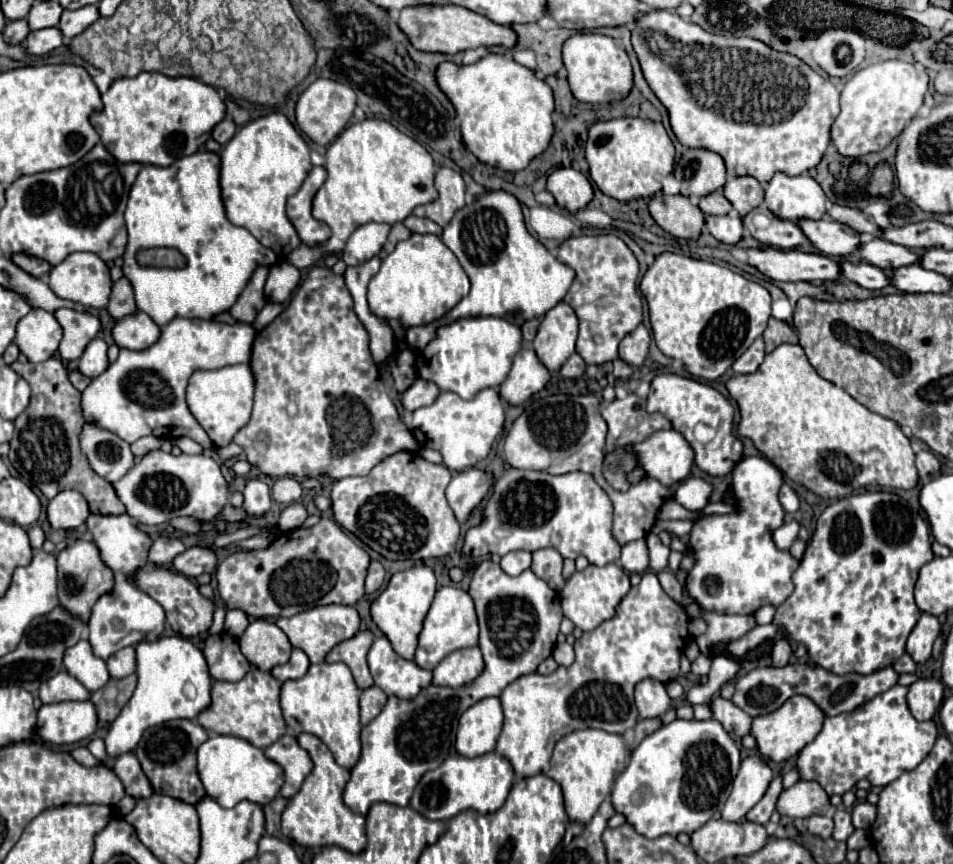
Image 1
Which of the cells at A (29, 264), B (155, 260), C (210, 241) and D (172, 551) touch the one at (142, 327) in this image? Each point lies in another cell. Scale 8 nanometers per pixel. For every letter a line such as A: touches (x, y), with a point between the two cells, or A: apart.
A: apart
B: apart
C: touches (150, 317)
D: apart

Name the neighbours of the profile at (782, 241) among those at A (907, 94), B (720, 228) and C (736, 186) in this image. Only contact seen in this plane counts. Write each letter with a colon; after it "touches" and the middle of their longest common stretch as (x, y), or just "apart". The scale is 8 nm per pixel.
A: apart
B: touches (743, 225)
C: touches (752, 210)

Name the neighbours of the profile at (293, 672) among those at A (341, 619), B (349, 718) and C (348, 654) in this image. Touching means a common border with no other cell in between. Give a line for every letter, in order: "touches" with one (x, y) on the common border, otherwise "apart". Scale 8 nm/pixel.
A: touches (304, 653)
B: touches (298, 678)
C: apart

